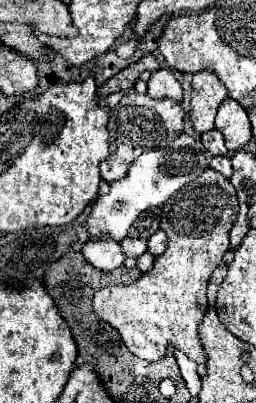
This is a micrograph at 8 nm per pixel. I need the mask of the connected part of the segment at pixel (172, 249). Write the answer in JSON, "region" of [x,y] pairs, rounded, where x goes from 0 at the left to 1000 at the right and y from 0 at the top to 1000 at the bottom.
{"region":[[[805,417],[758,452],[734,452],[664,501],[633,511],[625,566],[656,591],[656,615],[602,645],[594,670],[523,705],[477,715],[398,715],[367,730],[375,784],[445,809],[492,864],[555,893],[609,898],[656,854],[727,868],[766,903],[805,903],[773,859],[773,799],[805,779],[805,710],[836,665],[898,615],[891,581],[930,531],[922,471],[891,442]]]}

